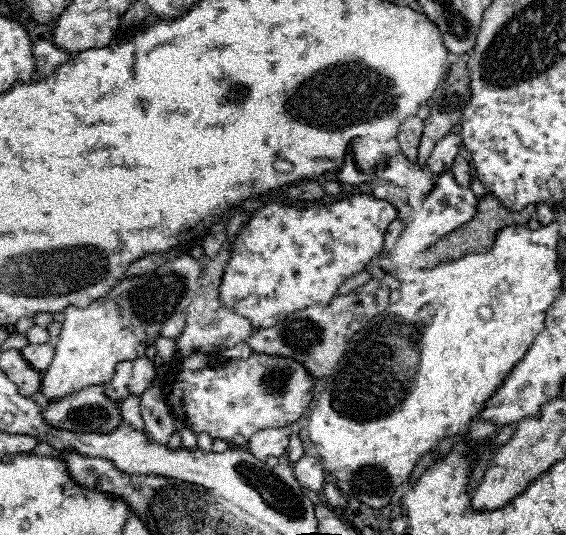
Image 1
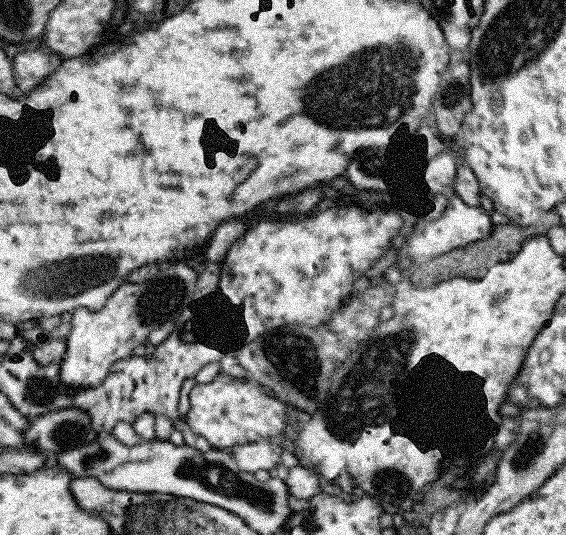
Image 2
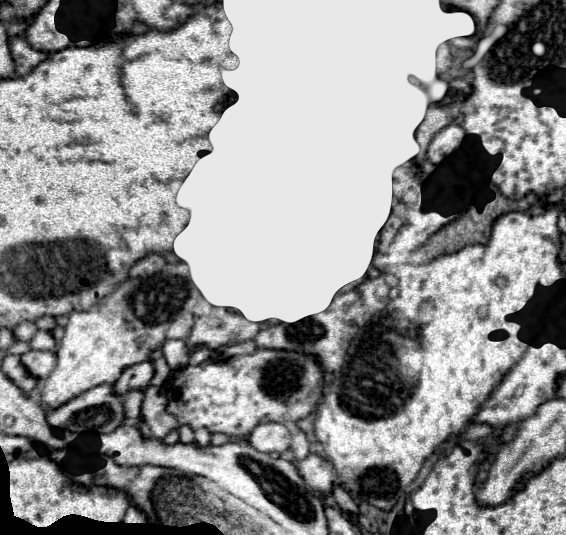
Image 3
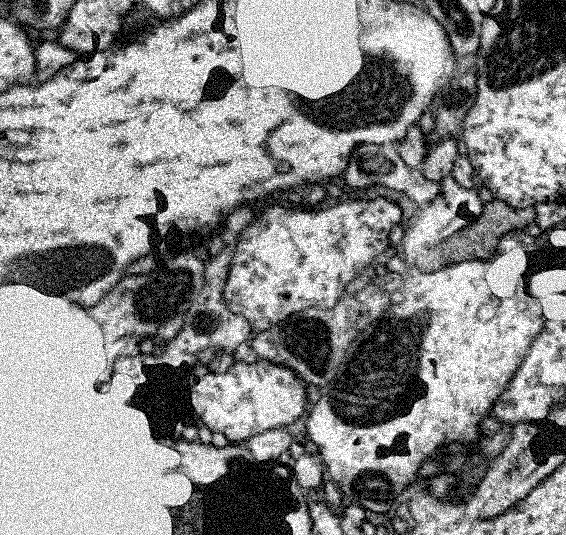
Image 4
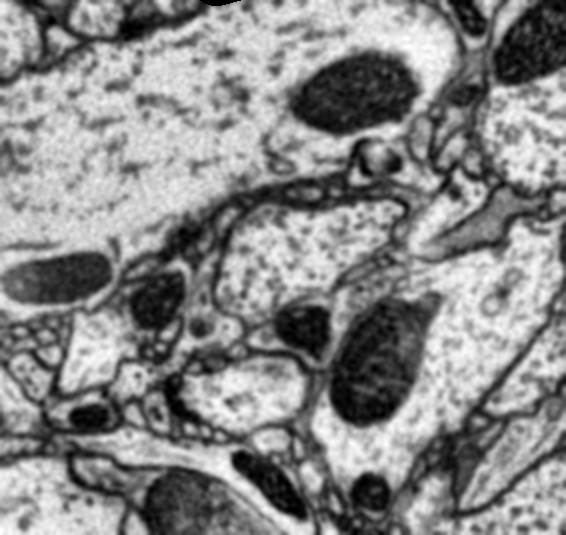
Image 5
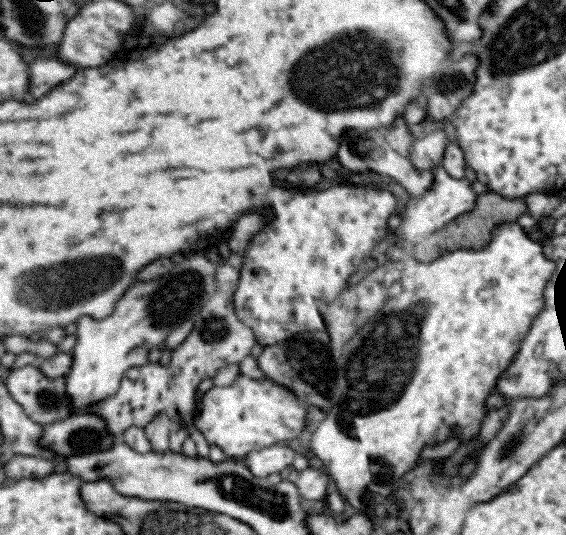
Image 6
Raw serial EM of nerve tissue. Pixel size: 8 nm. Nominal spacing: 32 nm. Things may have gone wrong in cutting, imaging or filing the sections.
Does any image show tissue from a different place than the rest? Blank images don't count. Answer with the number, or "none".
none

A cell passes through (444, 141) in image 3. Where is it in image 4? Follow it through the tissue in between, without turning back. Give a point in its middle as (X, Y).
(438, 164)

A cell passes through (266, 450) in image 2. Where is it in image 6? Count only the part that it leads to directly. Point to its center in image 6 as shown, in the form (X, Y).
(273, 459)

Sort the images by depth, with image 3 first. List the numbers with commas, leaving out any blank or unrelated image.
3, 1, 5, 4, 6, 2

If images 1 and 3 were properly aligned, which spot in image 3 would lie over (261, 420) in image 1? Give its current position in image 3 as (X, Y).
(265, 414)

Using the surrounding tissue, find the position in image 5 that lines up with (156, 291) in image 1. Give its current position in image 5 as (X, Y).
(153, 296)

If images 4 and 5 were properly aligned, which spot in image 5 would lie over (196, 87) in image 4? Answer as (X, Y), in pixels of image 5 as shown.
(196, 90)

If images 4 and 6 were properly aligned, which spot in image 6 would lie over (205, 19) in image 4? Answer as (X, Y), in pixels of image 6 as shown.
(210, 37)

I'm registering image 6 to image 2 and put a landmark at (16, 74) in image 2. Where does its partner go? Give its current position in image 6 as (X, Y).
(32, 82)

